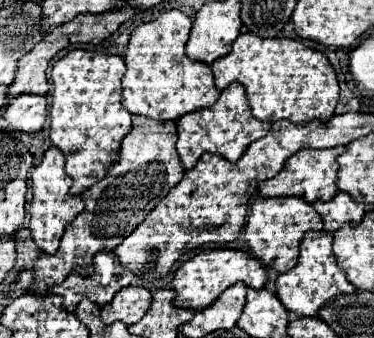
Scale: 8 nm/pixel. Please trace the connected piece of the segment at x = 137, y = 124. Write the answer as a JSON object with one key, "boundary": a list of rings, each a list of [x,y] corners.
{"boundary":[[[132,116],[132,132],[124,138],[122,148],[120,148],[120,160],[114,164],[114,168],[110,170],[110,174],[96,182],[96,186],[92,186],[90,190],[82,192],[82,200],[84,200],[84,212],[78,214],[78,218],[66,228],[60,248],[56,254],[40,254],[40,258],[34,264],[34,288],[32,292],[38,296],[46,296],[48,288],[62,284],[66,280],[68,274],[76,272],[80,276],[92,276],[92,258],[98,252],[112,252],[116,250],[116,246],[132,232],[136,230],[136,226],[152,212],[152,208],[170,192],[170,188],[174,188],[182,176],[184,176],[184,168],[182,162],[176,154],[176,124],[174,122],[154,122],[150,118],[138,118]]]}

